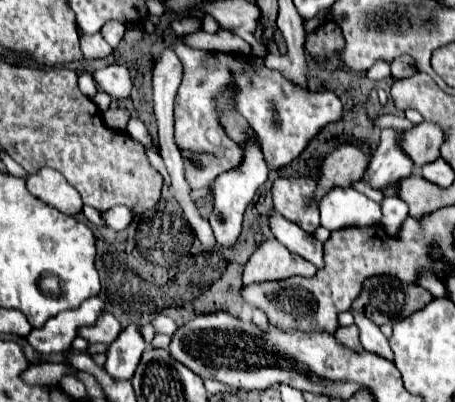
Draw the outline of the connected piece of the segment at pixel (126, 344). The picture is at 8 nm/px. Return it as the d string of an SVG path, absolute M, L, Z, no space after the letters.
M127 326L107 348L105 372L115 380L129 380L135 374L139 358L145 350L145 340L139 334L137 326Z

